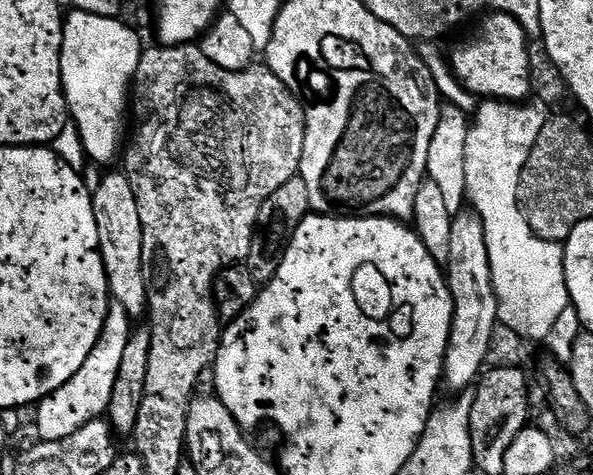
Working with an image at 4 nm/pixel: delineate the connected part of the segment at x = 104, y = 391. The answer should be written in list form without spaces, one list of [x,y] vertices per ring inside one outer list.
[[[117,303],[107,305],[105,326],[101,330],[101,338],[97,338],[97,346],[93,346],[89,358],[81,365],[81,370],[65,382],[53,394],[39,401],[35,412],[35,428],[39,431],[38,439],[60,440],[69,438],[69,434],[77,434],[81,426],[90,420],[100,419],[109,406],[109,398],[113,398],[113,385],[117,382],[117,370],[121,370],[121,357],[125,354],[125,345],[129,342],[133,331],[132,319]]]

